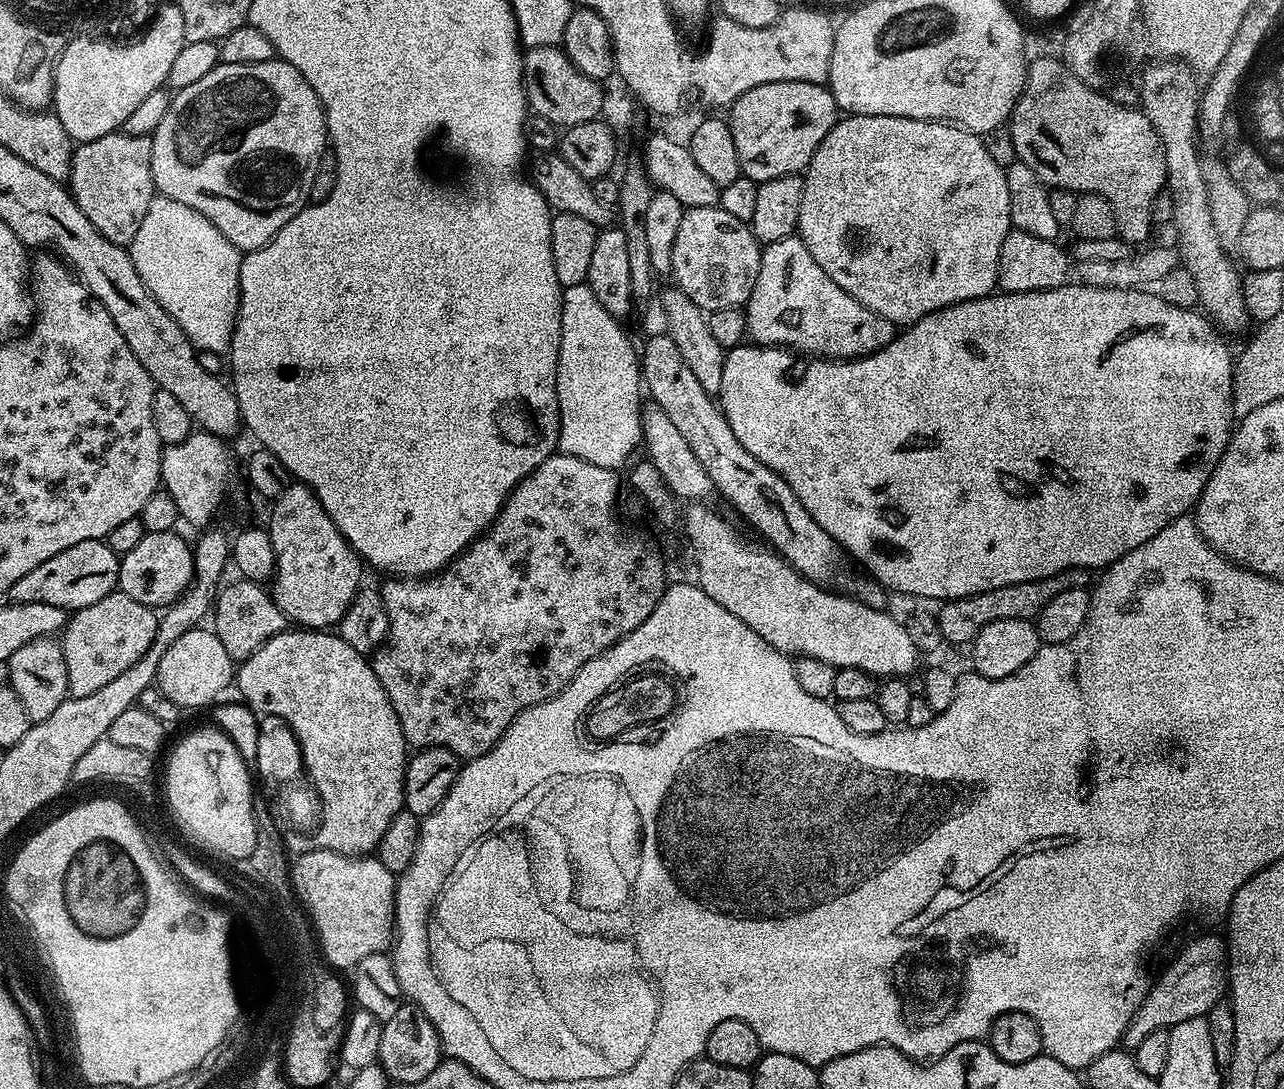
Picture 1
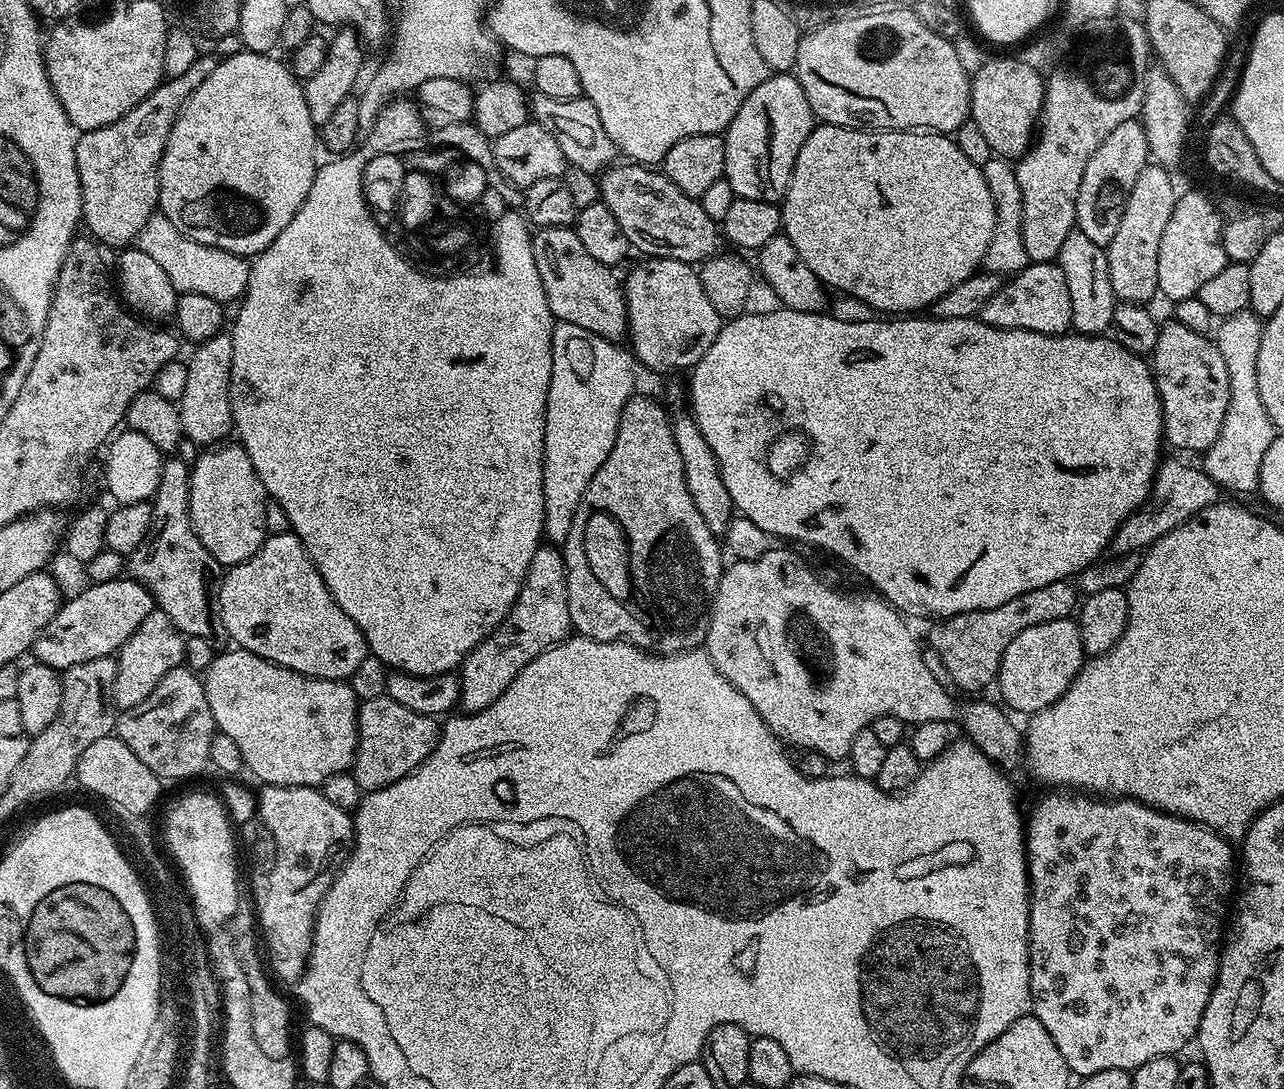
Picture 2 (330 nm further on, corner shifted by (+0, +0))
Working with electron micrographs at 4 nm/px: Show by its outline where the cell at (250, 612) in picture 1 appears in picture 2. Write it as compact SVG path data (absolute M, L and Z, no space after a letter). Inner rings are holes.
M179 455L167 457L162 466L158 490L152 495L152 521L142 546L127 557L126 572L131 579L148 589L155 607L168 615L170 622L185 637L197 636L211 642L224 640L226 633L220 613L220 581L222 565L202 546L192 525L190 510L189 461L179 460Z

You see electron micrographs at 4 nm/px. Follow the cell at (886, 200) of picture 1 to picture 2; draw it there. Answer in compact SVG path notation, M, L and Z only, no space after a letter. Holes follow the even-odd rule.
M817 123L806 142L802 142L802 150L798 150L798 158L794 162L792 177L782 201L783 235L794 242L794 250L798 250L802 262L814 270L820 283L832 290L837 288L837 293L856 296L869 309L877 308L880 314L916 314L919 308L931 309L935 300L942 298L942 294L958 286L958 282L966 282L966 278L975 274L984 263L995 221L994 198L990 198L983 167L970 162L970 158L958 150L951 135L931 130L861 130Z

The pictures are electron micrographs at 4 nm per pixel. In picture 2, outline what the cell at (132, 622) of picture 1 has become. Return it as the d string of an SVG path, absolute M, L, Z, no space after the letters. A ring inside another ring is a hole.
M159 610L146 614L142 626L130 634L115 657L116 677L110 685L110 696L116 699L117 709L133 708L138 706L150 695L150 690L170 674L170 670L181 667L185 663L185 635L180 632L174 622L170 622L168 615Z

